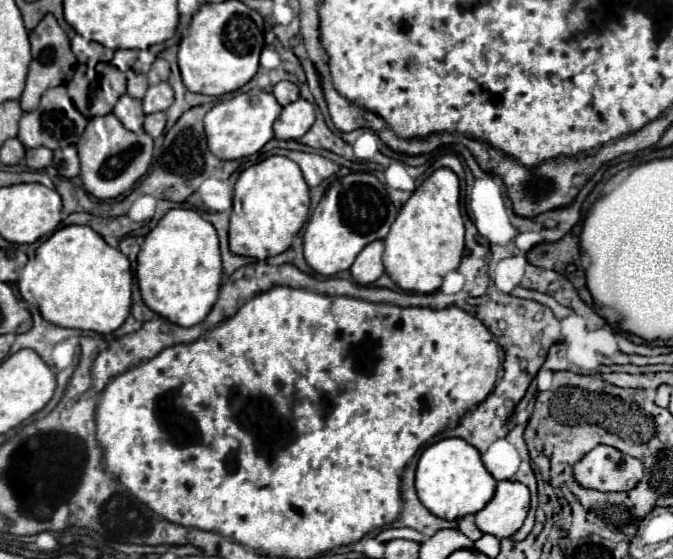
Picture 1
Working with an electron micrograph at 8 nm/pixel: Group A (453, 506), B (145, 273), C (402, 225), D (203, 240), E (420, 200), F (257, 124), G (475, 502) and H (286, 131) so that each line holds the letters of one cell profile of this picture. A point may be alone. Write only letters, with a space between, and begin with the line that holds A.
A G
B D
C E
F
H

